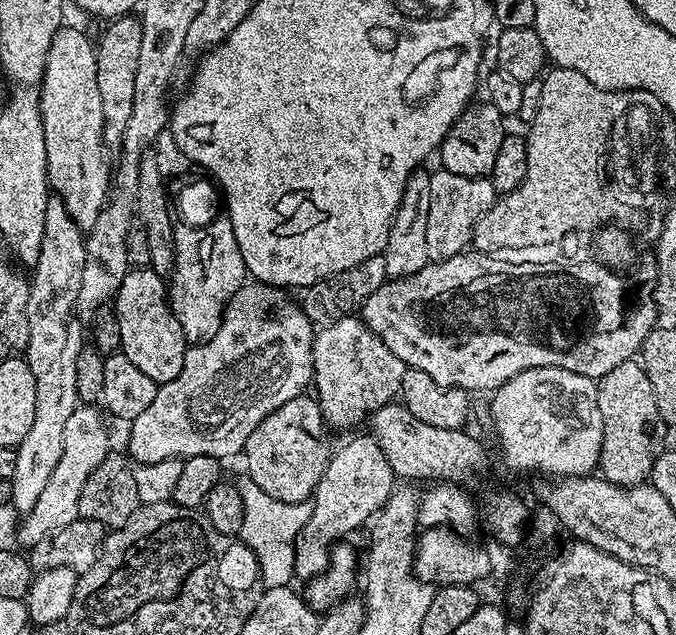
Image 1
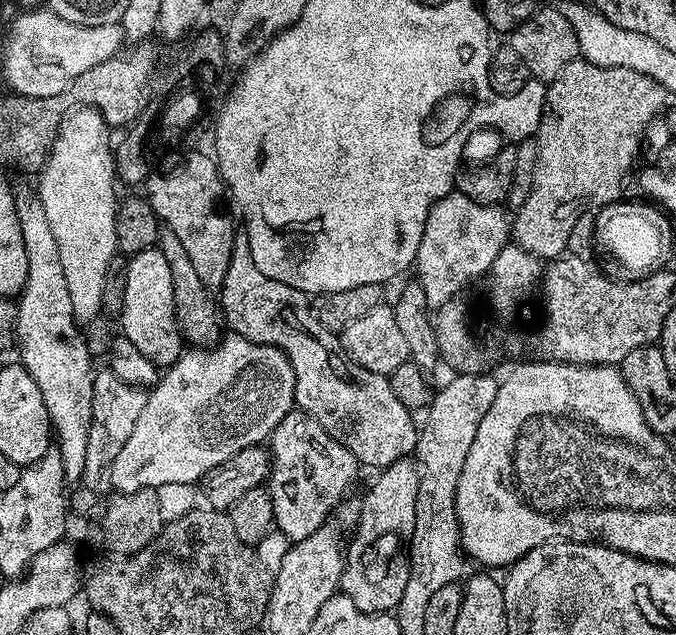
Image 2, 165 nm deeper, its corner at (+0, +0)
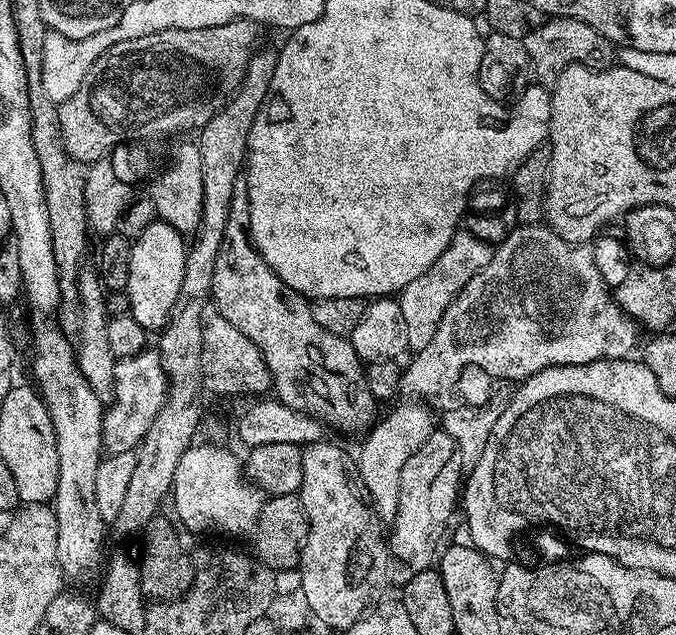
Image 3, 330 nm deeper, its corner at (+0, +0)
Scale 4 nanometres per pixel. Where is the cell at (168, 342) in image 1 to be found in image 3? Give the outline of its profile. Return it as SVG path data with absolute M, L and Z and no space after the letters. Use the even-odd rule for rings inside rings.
M157 219L140 236L135 237L130 254L130 278L126 289L127 311L149 330L163 330L168 325L178 290L182 290L182 274L186 266L186 240L166 221Z

